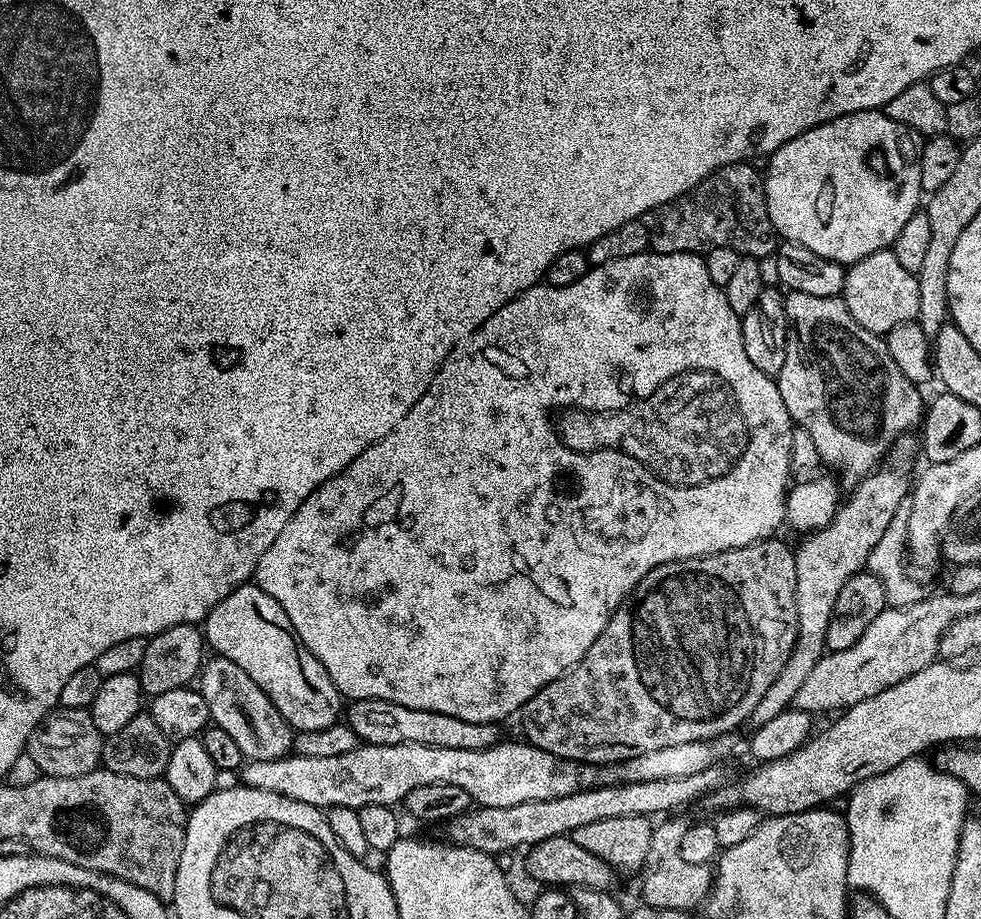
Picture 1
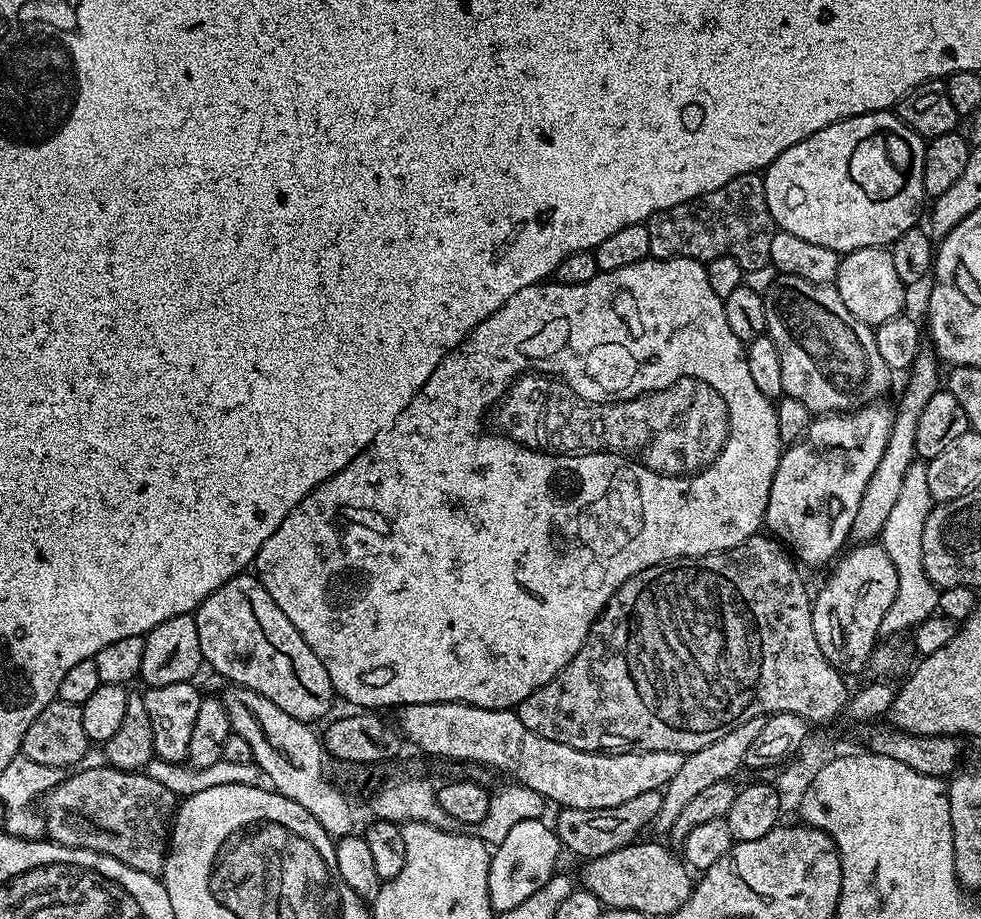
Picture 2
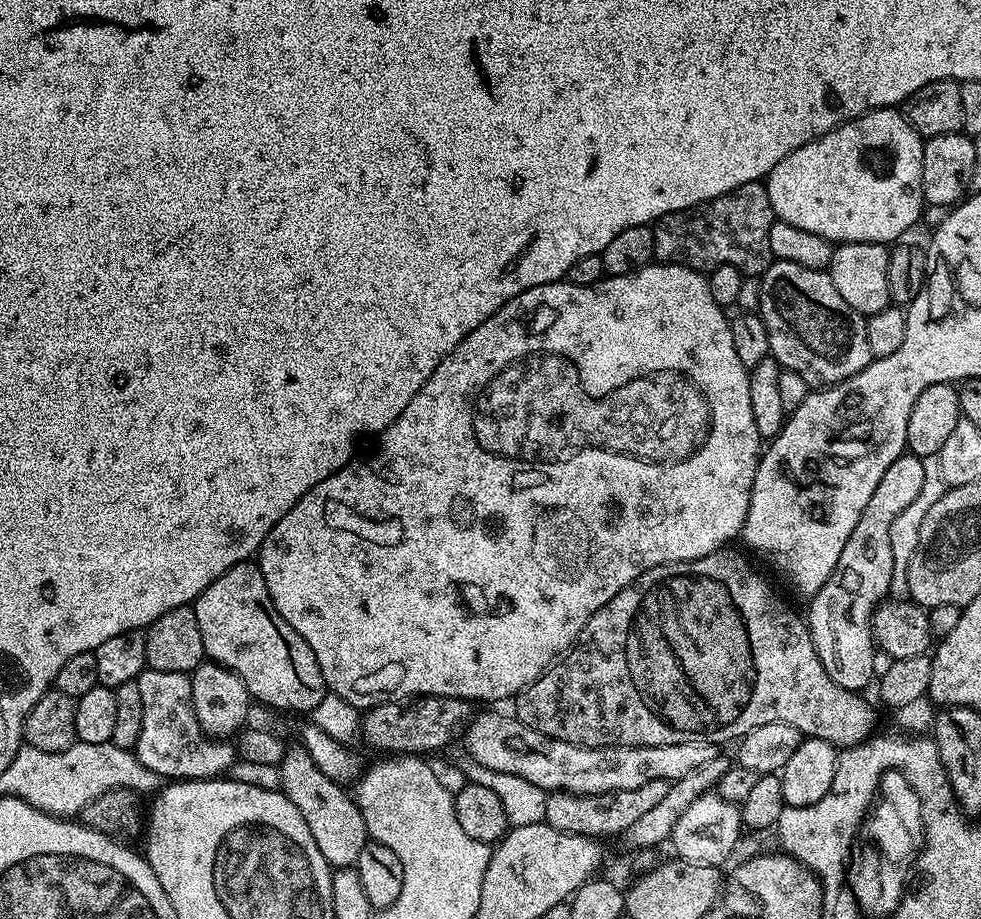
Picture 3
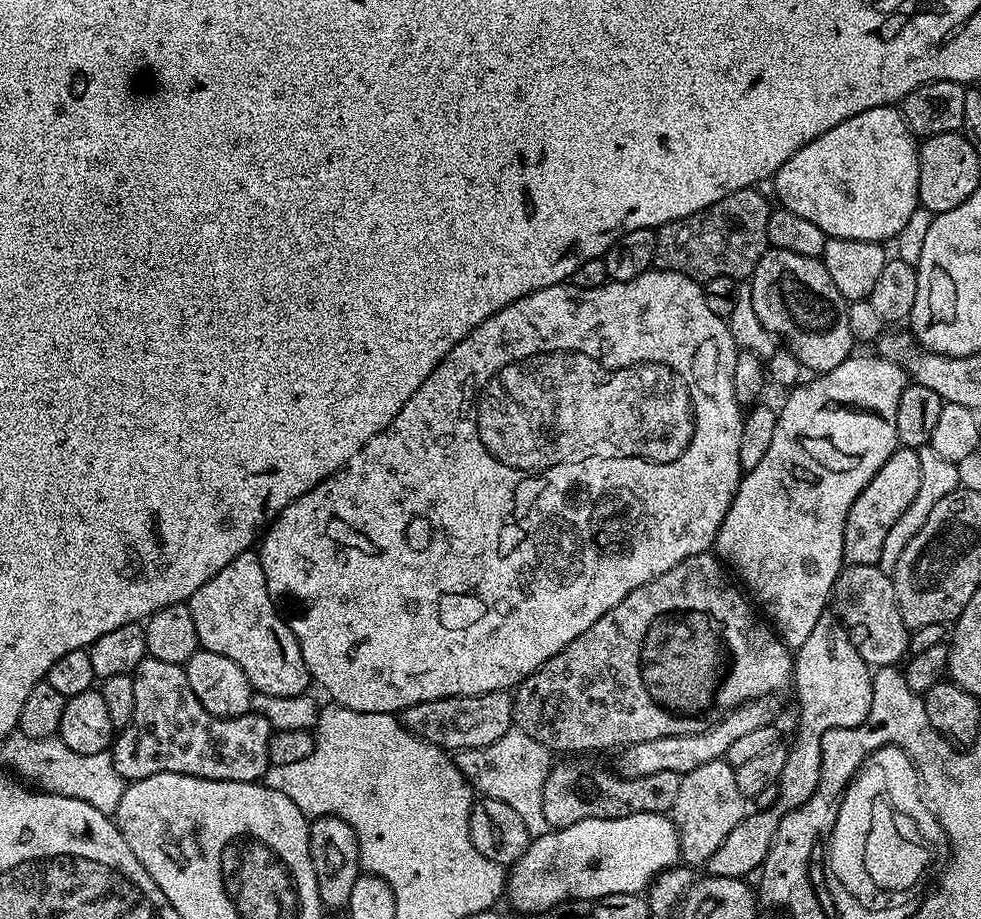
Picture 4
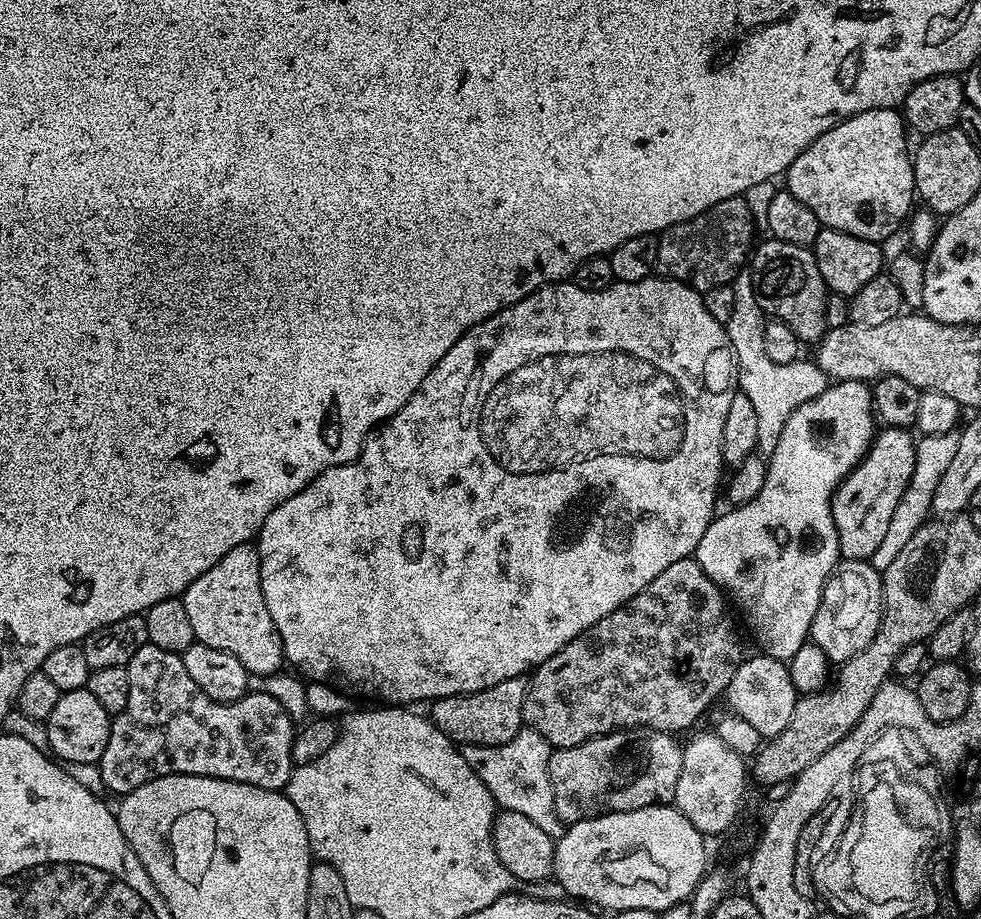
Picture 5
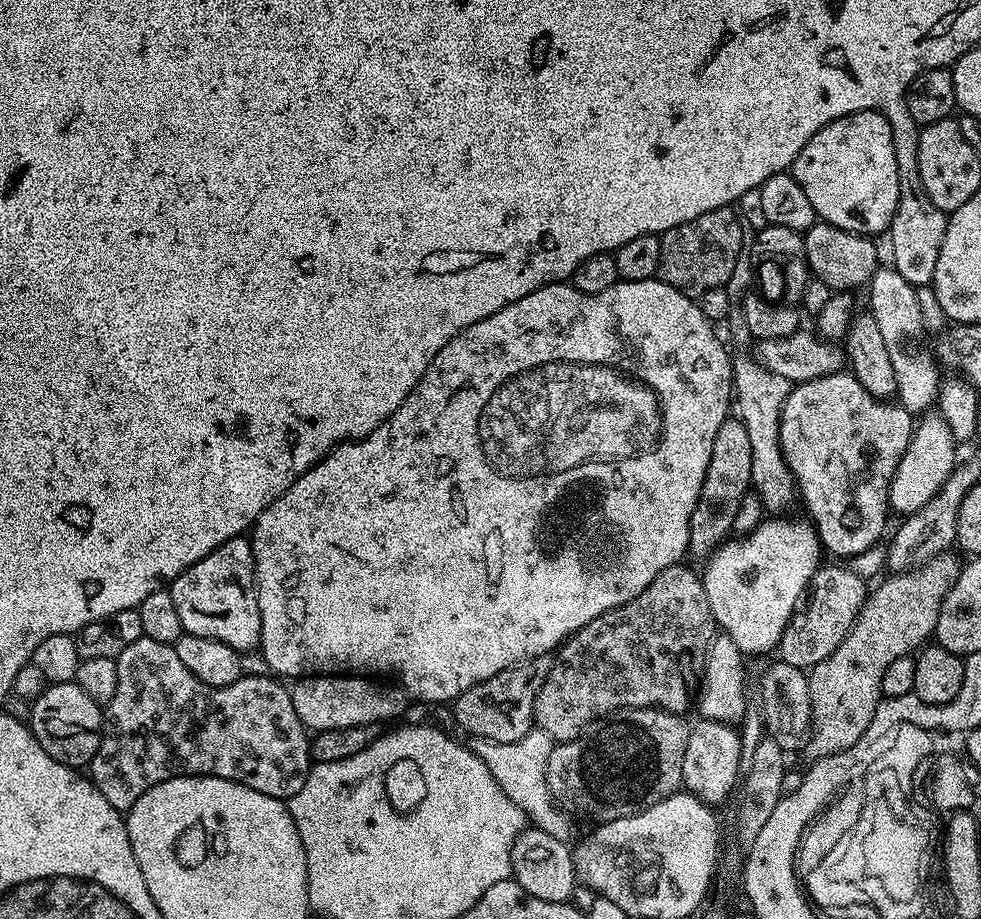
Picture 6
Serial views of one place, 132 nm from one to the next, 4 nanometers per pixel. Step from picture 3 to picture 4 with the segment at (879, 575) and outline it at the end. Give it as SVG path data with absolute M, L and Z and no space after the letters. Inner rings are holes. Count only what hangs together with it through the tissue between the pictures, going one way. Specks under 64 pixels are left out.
M897 447L894 454L870 478L870 482L854 498L854 506L850 506L850 514L846 514L844 527L844 562L849 564L879 565L882 558L882 546L886 542L886 534L890 534L894 522L914 502L918 495L918 486L922 486L922 462L917 449ZM825 614L818 618L818 626L810 630L810 638L802 642L800 648L795 649L792 662L792 682L796 700L800 703L798 714L813 720L817 730L825 728L853 728L866 722L866 714L870 714L872 701L872 673L873 669L854 650L848 632L835 615Z

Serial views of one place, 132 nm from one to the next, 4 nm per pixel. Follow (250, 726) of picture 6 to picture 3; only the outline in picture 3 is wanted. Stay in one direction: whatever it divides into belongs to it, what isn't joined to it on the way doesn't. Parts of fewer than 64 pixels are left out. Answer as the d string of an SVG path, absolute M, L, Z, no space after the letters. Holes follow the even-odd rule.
M145 667L136 680L138 691L142 693L142 734L138 734L135 746L136 757L142 766L154 770L162 778L173 781L210 780L220 778L231 769L238 759L238 752L232 748L227 739L208 736L202 726L198 726L198 718L192 705L192 677L186 672L171 672L170 670L154 670Z

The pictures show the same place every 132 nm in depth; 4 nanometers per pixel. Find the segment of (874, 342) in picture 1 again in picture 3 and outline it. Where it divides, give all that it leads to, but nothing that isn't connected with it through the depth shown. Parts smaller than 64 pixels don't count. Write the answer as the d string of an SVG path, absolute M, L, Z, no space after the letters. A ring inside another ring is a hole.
M773 259L768 265L767 270L759 277L760 281L760 306L758 315L764 321L766 326L766 334L770 338L770 356L776 360L781 369L793 372L794 374L802 374L802 378L810 386L831 386L833 384L841 384L843 380L850 379L854 374L858 374L865 366L868 365L874 357L870 354L870 346L866 342L866 326L867 319L861 316L850 306L850 302L846 302L846 298L842 298L842 294L838 294L838 289L834 287L831 271L819 268L818 270L810 270L810 266L798 266L798 262L786 262L785 260Z

